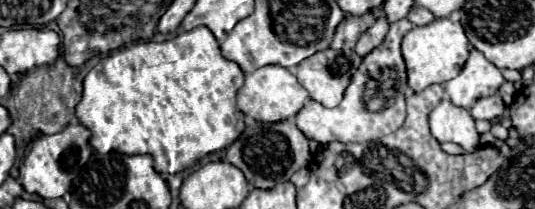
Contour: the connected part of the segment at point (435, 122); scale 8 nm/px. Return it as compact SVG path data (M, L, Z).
M444 97L440 105L430 113L430 129L440 143L458 143L468 153L472 153L478 147L480 135L474 127L470 111L456 107L448 97Z

